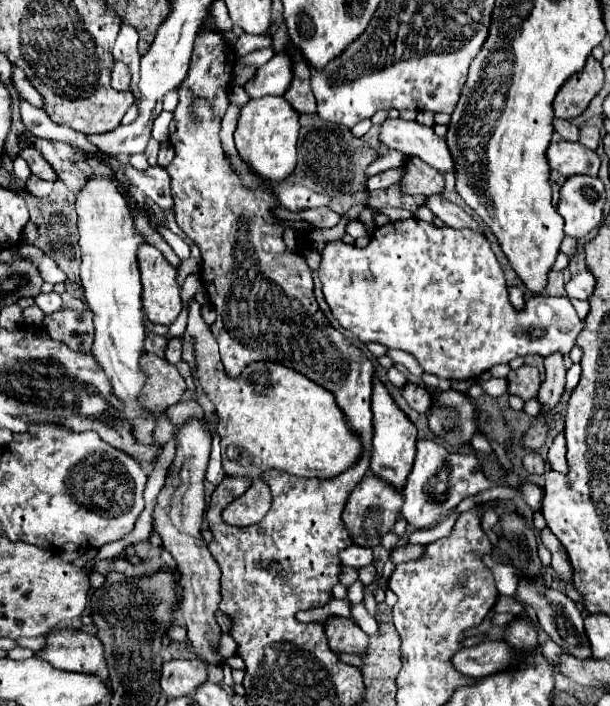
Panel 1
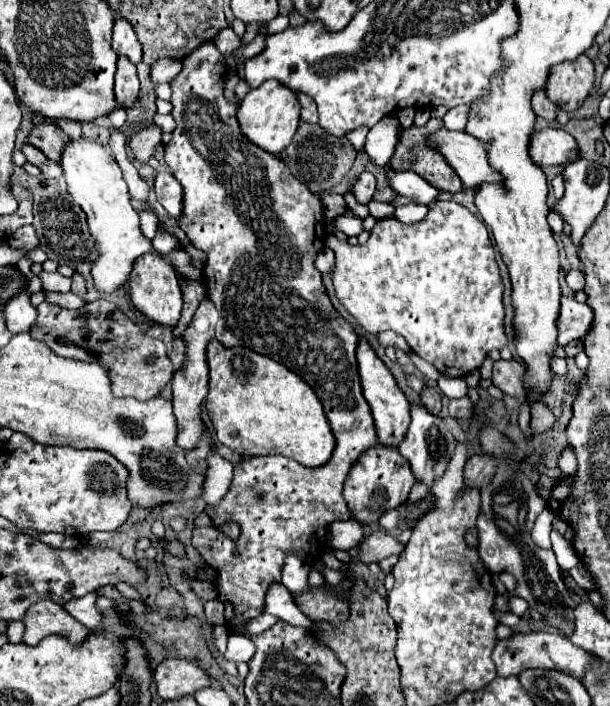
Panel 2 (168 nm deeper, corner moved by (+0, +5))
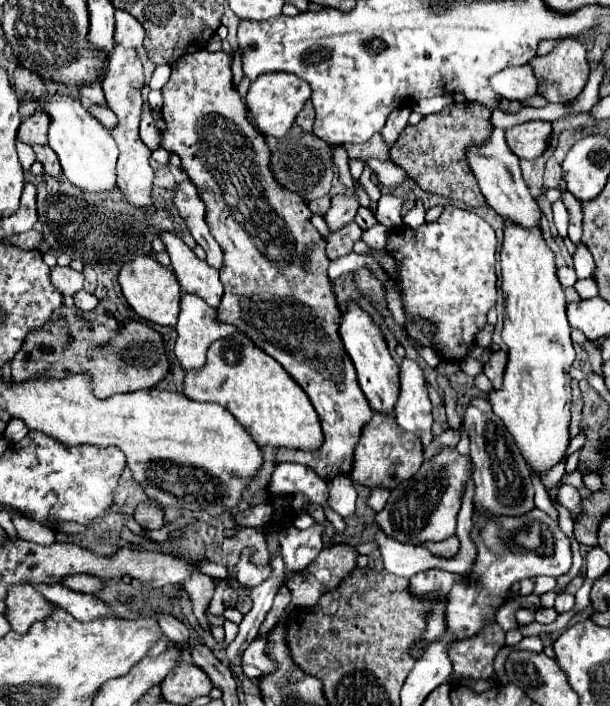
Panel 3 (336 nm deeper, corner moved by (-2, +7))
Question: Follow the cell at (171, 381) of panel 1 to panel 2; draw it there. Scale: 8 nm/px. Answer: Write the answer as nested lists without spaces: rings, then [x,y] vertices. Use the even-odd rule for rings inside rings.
[[[99,298],[87,302],[81,310],[67,310],[49,302],[37,306],[37,318],[31,324],[33,338],[45,342],[57,356],[77,358],[81,362],[99,362],[109,370],[111,390],[115,396],[131,396],[149,400],[161,394],[163,386],[173,378],[173,366],[167,358],[165,344],[147,336],[109,300]]]

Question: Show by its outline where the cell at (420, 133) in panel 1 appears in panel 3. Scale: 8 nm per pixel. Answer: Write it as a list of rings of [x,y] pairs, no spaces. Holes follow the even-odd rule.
[[[495,128],[483,144],[471,144],[471,148],[467,148],[467,166],[473,172],[473,176],[477,178],[477,184],[479,184],[481,194],[485,196],[485,202],[499,216],[509,218],[515,224],[525,226],[525,228],[531,228],[531,226],[539,224],[539,220],[541,220],[539,206],[533,200],[533,196],[529,194],[529,188],[527,188],[527,184],[521,176],[519,158],[507,148],[503,128]]]

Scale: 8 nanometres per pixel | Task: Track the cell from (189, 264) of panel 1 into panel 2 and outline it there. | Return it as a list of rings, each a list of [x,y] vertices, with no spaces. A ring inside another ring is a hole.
[[[211,340],[207,346],[207,364],[209,364],[209,394],[205,398],[205,410],[211,418],[211,424],[217,432],[217,440],[221,444],[229,446],[241,456],[283,454],[309,468],[323,466],[331,458],[335,438],[323,414],[321,402],[297,374],[253,350],[245,350],[241,346],[225,348],[217,340]]]

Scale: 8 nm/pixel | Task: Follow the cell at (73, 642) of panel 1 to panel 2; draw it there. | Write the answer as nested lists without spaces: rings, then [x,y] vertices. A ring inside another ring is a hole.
[[[41,600],[35,606],[29,606],[29,614],[25,614],[23,624],[23,642],[29,646],[39,644],[47,634],[65,636],[73,644],[83,642],[89,634],[83,624],[79,624],[71,614],[63,610],[63,606],[57,606],[57,602],[49,600]]]

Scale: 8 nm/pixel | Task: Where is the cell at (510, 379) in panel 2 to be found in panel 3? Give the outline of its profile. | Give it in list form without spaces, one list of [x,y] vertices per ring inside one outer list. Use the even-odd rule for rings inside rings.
[[[507,350],[493,352],[491,358],[489,358],[489,362],[485,364],[485,374],[493,382],[495,390],[503,388],[503,374],[505,374],[505,368],[507,368],[507,358],[509,358]]]

